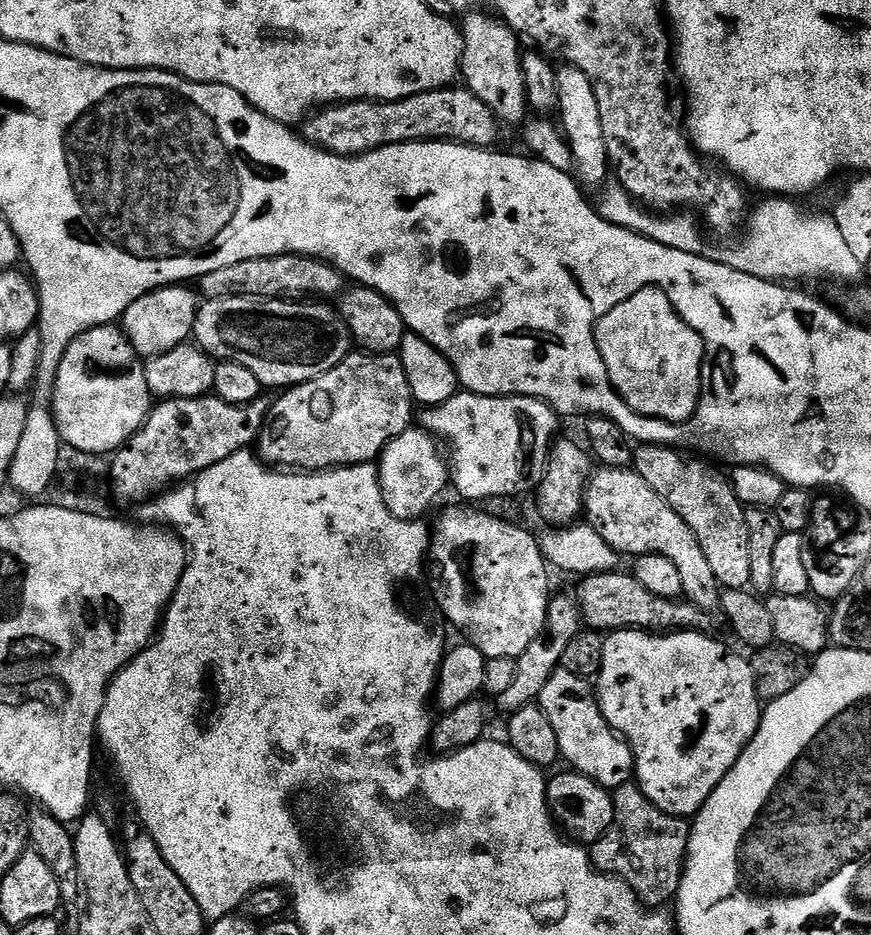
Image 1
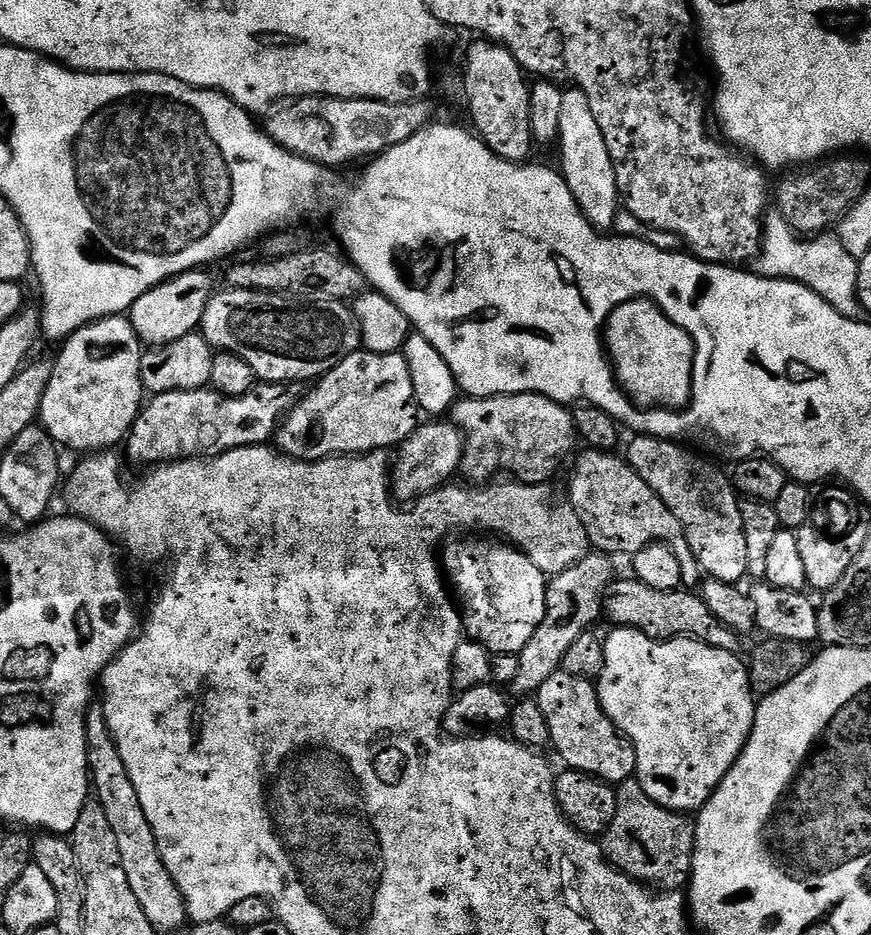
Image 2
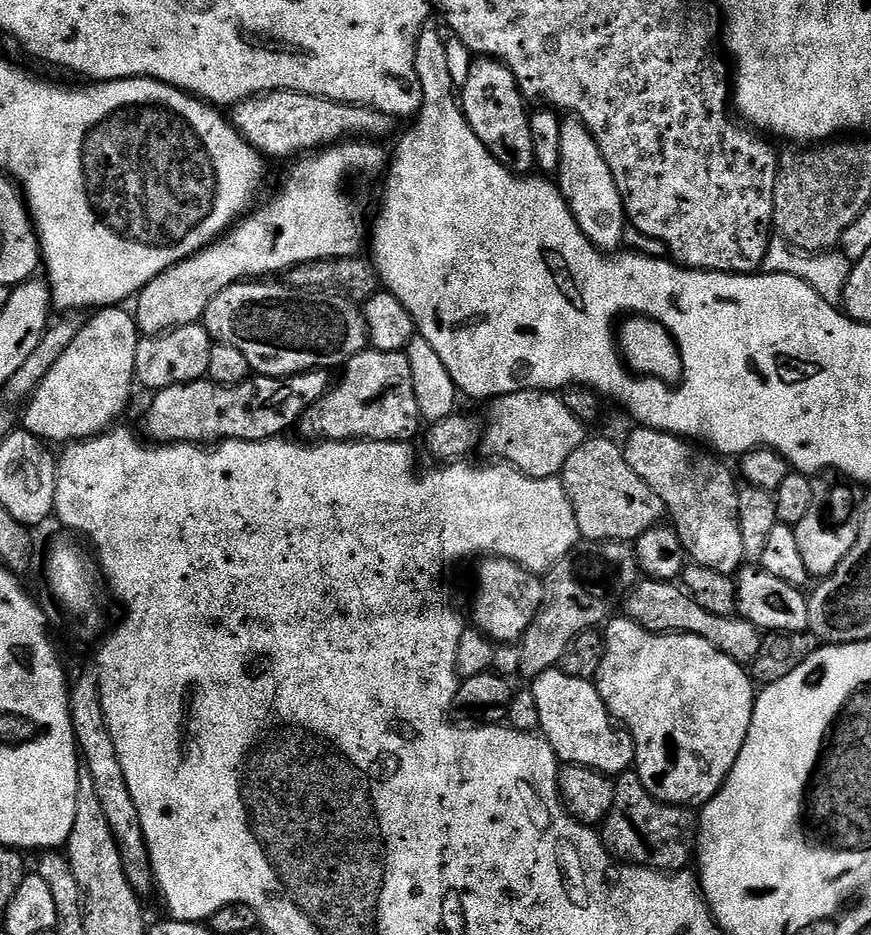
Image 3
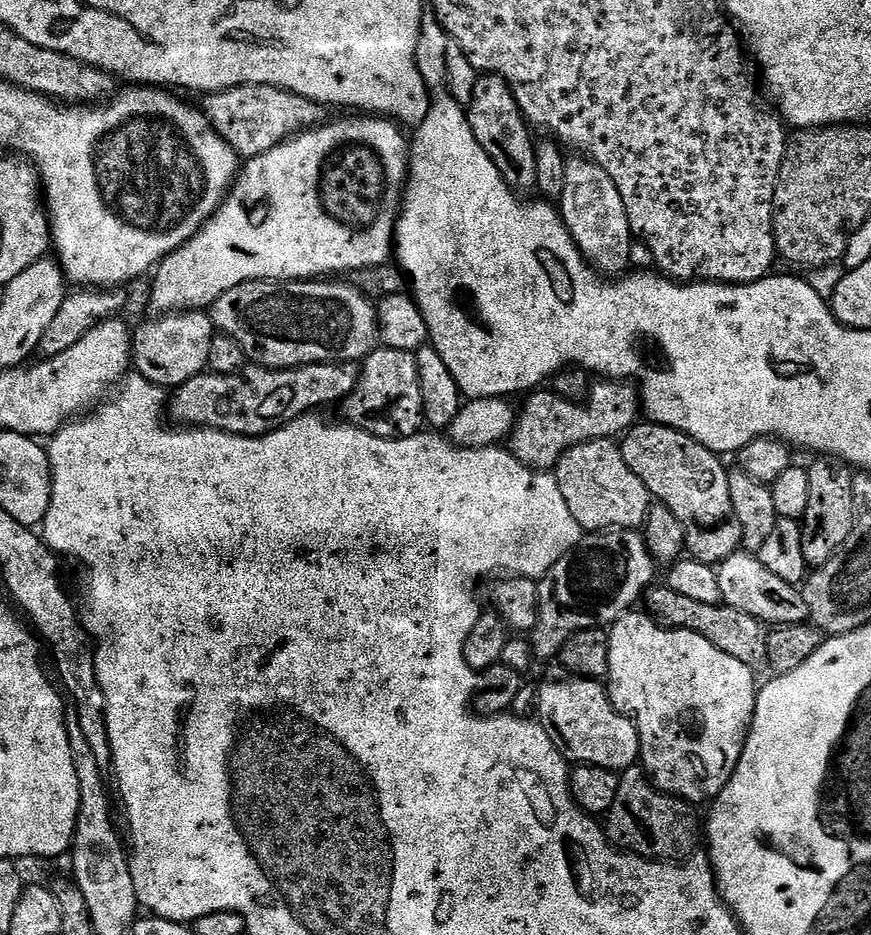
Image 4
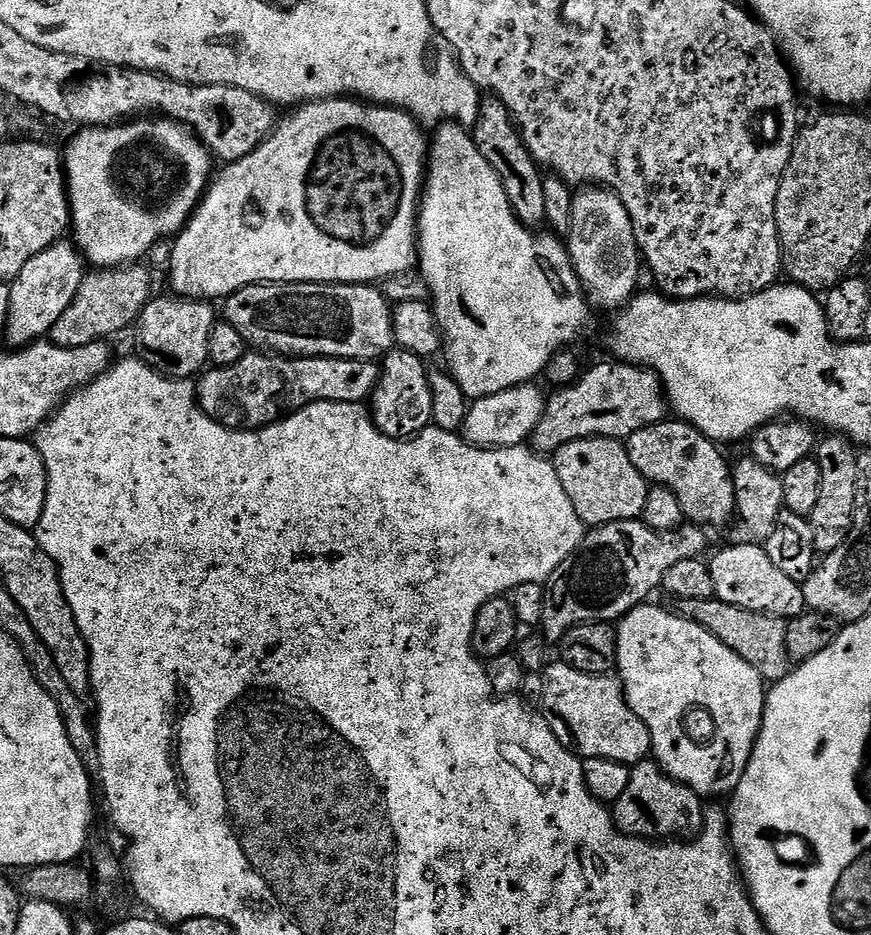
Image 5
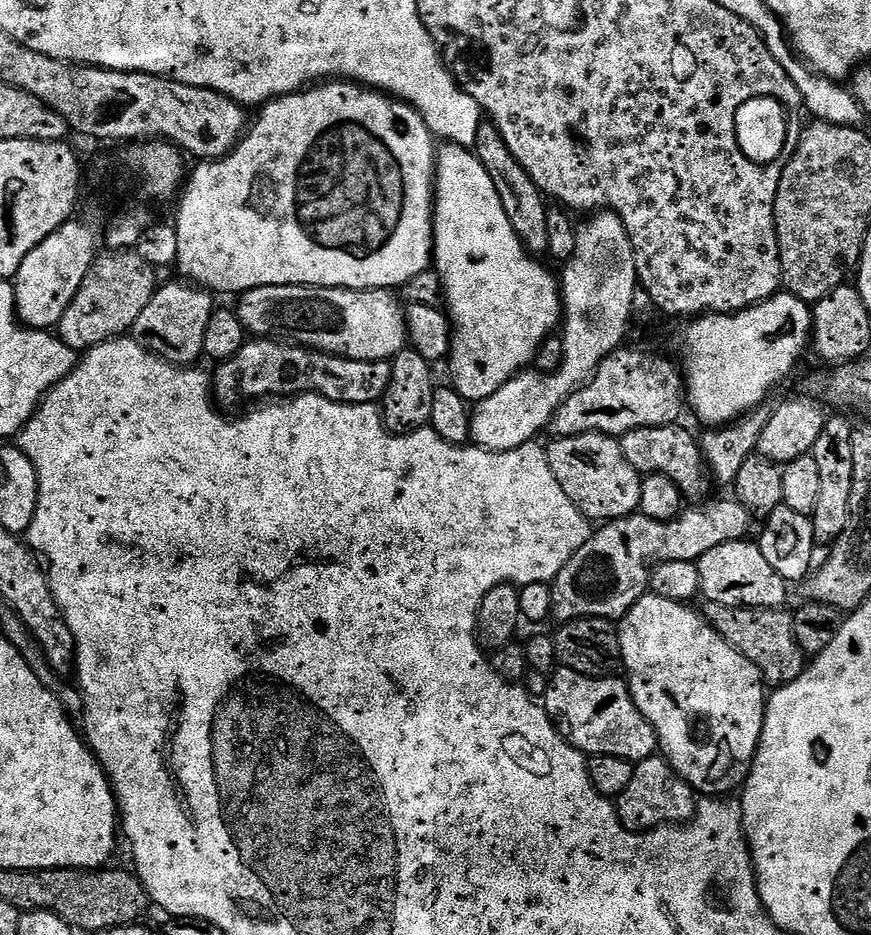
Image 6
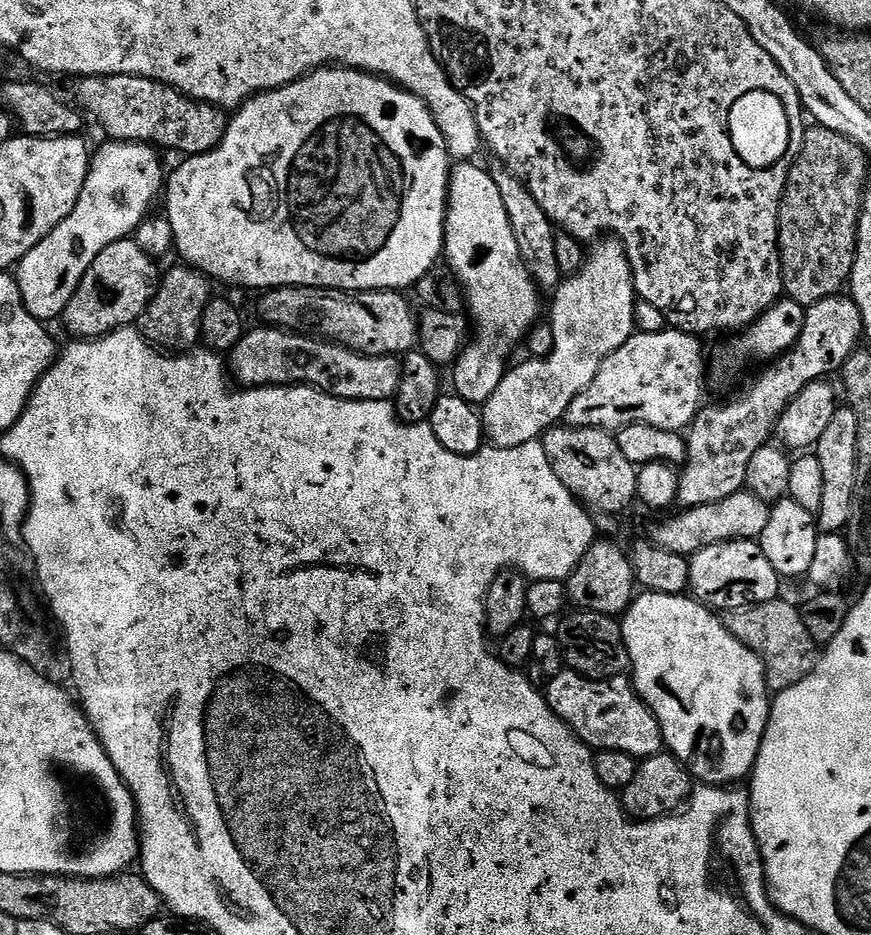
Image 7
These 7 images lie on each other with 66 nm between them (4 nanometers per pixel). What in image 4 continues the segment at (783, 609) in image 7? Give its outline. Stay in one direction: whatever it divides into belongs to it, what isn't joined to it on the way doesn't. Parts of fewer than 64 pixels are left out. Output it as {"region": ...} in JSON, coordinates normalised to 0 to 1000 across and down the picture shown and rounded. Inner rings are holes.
{"region":[[[750,627],[742,634],[743,653],[750,663],[765,672],[782,672],[792,674],[797,678],[806,678],[806,682],[814,684],[824,695],[838,699],[838,704],[847,704],[865,717],[873,717],[882,710],[882,680],[883,668],[876,667],[866,657],[852,657],[852,652],[843,652],[834,645],[816,646],[801,644],[797,640],[786,640],[778,635],[778,631],[769,631],[766,627]]]}

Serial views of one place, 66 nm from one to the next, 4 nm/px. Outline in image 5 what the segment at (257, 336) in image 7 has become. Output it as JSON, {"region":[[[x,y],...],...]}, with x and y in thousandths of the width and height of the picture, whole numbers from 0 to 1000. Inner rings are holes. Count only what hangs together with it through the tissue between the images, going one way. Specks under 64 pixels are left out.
{"region":[[[287,374],[269,391],[240,393],[225,411],[225,428],[230,440],[246,447],[246,451],[261,458],[288,460],[303,458],[313,449],[325,449],[361,430],[418,432],[435,403],[436,389],[431,385],[382,381],[336,383]]]}

